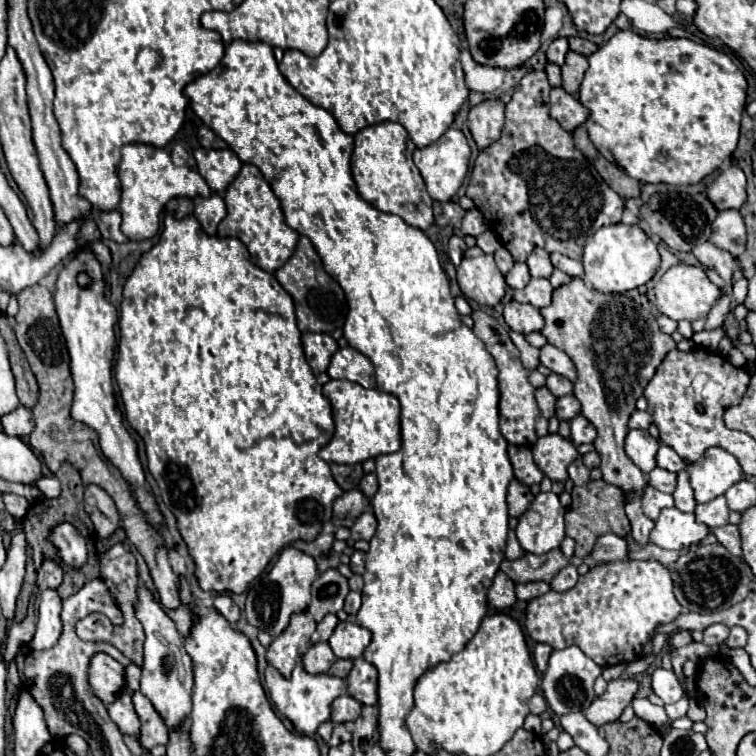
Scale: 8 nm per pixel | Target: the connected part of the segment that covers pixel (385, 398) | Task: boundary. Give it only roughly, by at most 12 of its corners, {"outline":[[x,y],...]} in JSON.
{"outline":[[329,380],[335,434],[325,462],[357,464],[401,448],[401,406],[387,392]]}

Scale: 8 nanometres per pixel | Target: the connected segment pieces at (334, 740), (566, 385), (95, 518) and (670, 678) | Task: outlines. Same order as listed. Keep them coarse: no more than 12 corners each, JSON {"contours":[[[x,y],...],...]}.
{"contours":[[[345,724],[333,726],[333,736],[329,746],[339,746],[345,740],[351,740],[351,732]],[[559,374],[547,378],[547,388],[557,398],[573,392],[573,384]],[[99,486],[85,488],[85,512],[99,538],[119,526],[111,496]],[[657,668],[653,692],[665,702],[685,696],[671,670]]]}

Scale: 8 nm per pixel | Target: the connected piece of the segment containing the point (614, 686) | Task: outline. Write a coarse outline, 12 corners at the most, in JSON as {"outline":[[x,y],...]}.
{"outline":[[635,678],[609,680],[585,716],[595,726],[615,722],[635,698]]}

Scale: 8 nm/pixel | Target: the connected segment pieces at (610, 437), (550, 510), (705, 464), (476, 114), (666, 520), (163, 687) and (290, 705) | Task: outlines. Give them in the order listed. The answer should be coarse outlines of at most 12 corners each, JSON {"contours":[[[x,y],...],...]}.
{"contours":[[[555,288],[541,334],[577,366],[603,480],[647,482],[627,422],[677,344],[623,294]],[[539,492],[515,532],[525,550],[545,554],[565,538],[565,508],[553,492]],[[709,448],[689,464],[697,502],[725,494],[743,476],[737,458]],[[483,100],[467,126],[479,150],[499,140],[505,104]],[[675,506],[663,508],[651,542],[683,550],[701,542],[709,526]],[[139,586],[141,694],[169,728],[191,712],[193,664],[163,606]],[[271,664],[265,684],[277,710],[299,734],[329,720],[347,682],[307,674],[283,678]]]}

